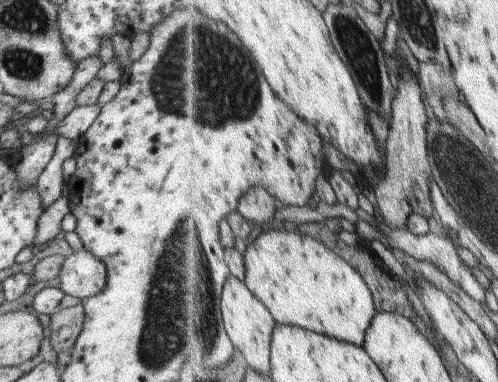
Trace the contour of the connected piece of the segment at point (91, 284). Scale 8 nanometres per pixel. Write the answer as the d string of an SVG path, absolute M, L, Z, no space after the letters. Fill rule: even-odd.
M85 249L80 251L72 251L72 254L64 257L64 263L58 271L59 285L58 289L65 295L75 297L76 299L89 299L92 295L97 295L98 291L102 291L104 283L106 283L106 271L104 265Z

